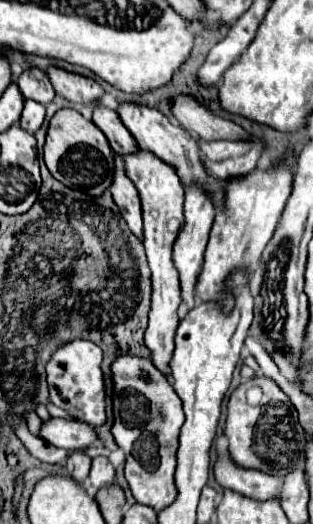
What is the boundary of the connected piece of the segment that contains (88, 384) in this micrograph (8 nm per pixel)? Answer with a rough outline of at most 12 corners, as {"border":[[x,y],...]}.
{"border":[[74,340],[46,366],[50,402],[106,424],[102,350]]}

